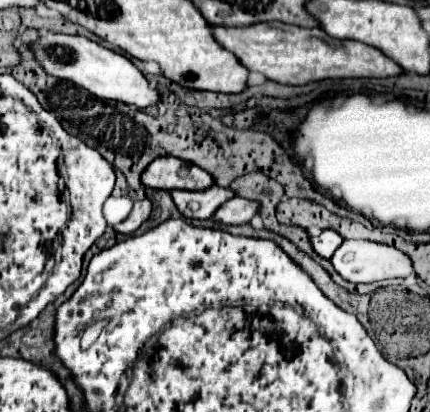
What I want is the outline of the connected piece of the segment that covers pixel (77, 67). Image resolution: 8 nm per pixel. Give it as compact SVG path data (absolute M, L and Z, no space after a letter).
M46 33L34 43L34 55L38 63L54 77L74 81L76 85L84 87L86 91L94 93L102 99L120 101L126 105L132 105L136 109L146 109L152 105L158 105L162 101L162 95L156 87L152 87L142 71L126 57L116 51L110 51L86 37L80 35L56 35Z

